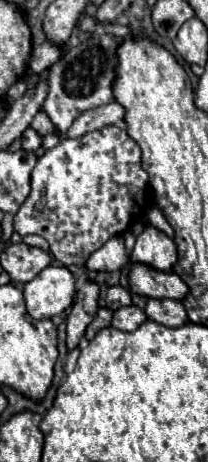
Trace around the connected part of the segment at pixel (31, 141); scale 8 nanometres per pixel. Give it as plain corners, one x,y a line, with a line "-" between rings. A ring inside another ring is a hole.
25,129
21,135
21,149
25,151
37,151
41,147
41,137
37,135
35,129

